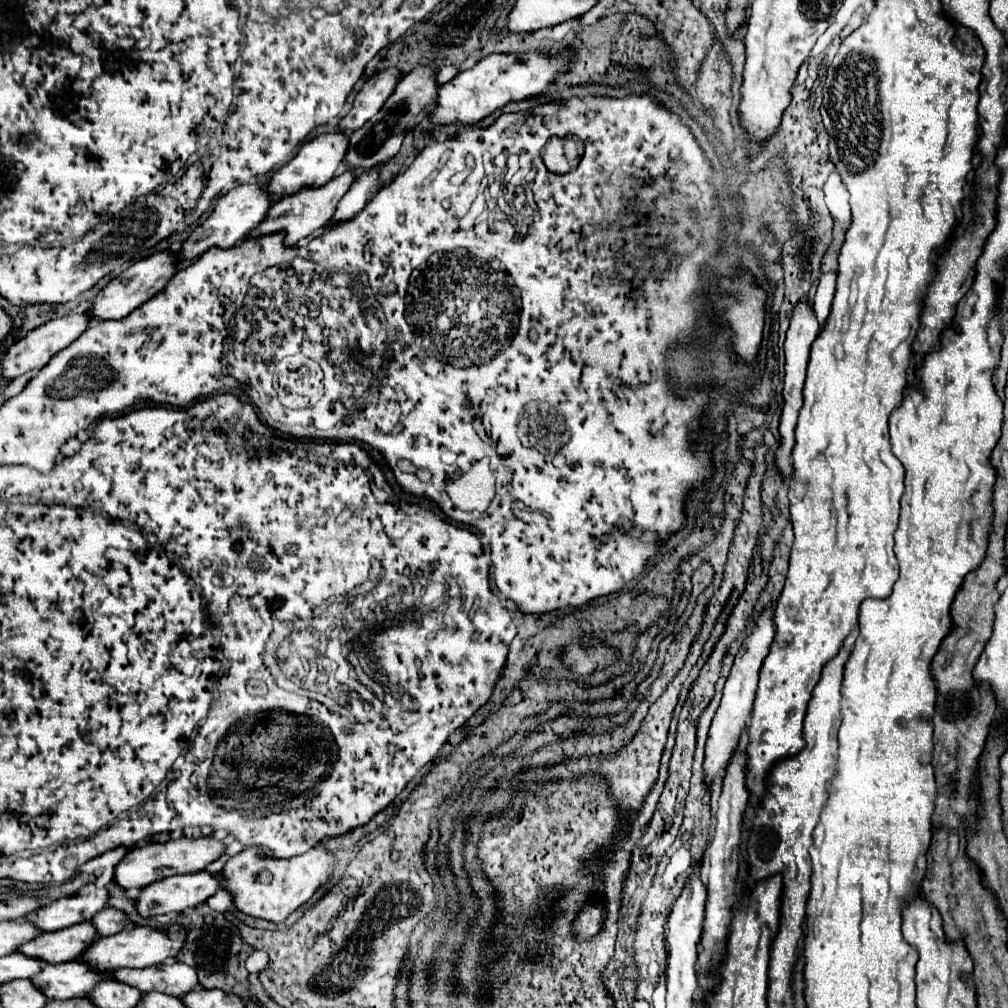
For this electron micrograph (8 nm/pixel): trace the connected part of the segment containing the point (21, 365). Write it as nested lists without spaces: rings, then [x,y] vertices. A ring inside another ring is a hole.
[[[88,311],[84,313],[70,313],[70,315],[64,315],[64,317],[56,317],[40,327],[36,327],[34,331],[30,331],[26,337],[22,337],[18,343],[14,343],[6,357],[2,359],[2,375],[6,379],[14,379],[14,377],[20,377],[22,373],[26,371],[32,371],[32,369],[42,369],[58,351],[66,349],[72,341],[76,341],[88,327],[90,327],[90,315]]]

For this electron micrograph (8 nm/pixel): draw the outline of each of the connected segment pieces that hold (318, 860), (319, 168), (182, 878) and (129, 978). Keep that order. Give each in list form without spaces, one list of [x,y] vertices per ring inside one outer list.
[[[326,841],[314,845],[302,855],[290,859],[276,859],[260,853],[258,847],[246,847],[242,853],[228,859],[222,873],[226,889],[234,895],[234,905],[252,917],[284,923],[290,913],[304,905],[324,883],[330,881],[336,865],[336,855],[324,847]]]
[[[338,129],[332,131],[332,133],[322,133],[316,139],[304,143],[302,149],[298,151],[298,155],[290,163],[286,163],[280,171],[276,171],[272,181],[268,183],[268,189],[270,189],[272,197],[280,199],[280,197],[298,193],[302,187],[320,187],[320,185],[326,185],[326,181],[330,181],[336,175],[336,171],[340,169],[340,165],[342,165],[342,161],[346,157],[348,147],[350,147],[348,133],[346,131],[338,131]]]
[[[196,871],[194,875],[176,875],[160,879],[144,887],[136,899],[142,917],[162,913],[180,913],[210,899],[222,887],[222,877],[210,871]]]
[[[166,961],[144,969],[116,969],[114,975],[116,981],[128,983],[142,993],[158,991],[174,997],[184,997],[200,985],[196,971],[180,961]]]

